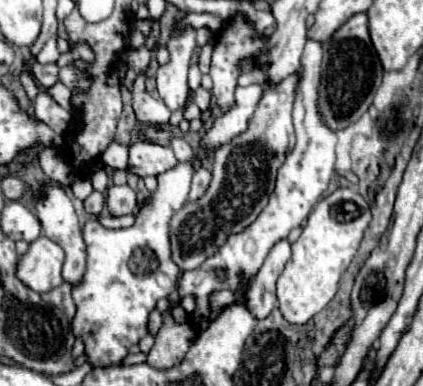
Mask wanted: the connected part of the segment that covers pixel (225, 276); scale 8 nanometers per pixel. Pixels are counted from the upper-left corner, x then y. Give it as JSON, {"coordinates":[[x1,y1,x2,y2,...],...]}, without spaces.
{"coordinates":[[310,39,304,49,304,61,298,69,298,83,296,83,296,95,294,95,294,127,296,127,296,147,286,157,284,165,278,169,276,177,276,189,270,195,268,205,262,209,258,219,246,227,242,233,234,233,226,239,218,251,208,257,200,267,192,271,184,271,178,281,178,293,180,295,196,295,196,311,190,315,190,321,198,329,208,327,208,295,214,289,238,289,240,271,246,279,254,277,258,269,262,267,268,251,272,245,288,233,302,225,306,217,310,215,312,207,318,203,322,193,328,189,328,181,334,175,334,161,336,161,336,133,326,129,322,125,322,119,318,117,316,109,316,97,318,97,318,81,320,81,320,61,322,61,322,43]]}

